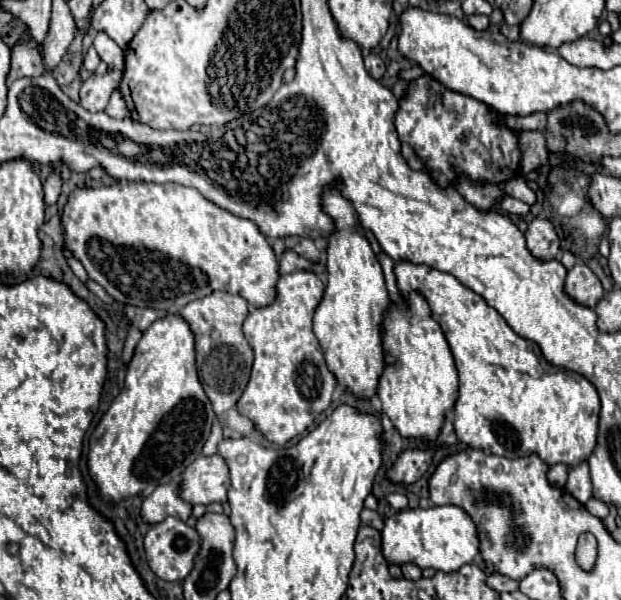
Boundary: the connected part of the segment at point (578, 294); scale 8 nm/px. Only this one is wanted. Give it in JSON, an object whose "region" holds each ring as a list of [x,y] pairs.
{"region":[[[577,262],[567,272],[565,294],[581,306],[595,308],[595,304],[601,300],[601,296],[605,292],[603,292],[603,286],[601,286],[599,278],[589,270],[589,266],[583,264],[583,262]]]}

